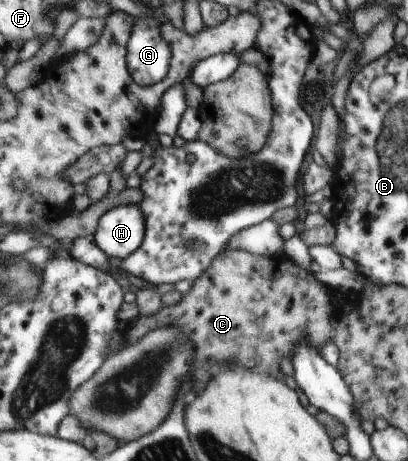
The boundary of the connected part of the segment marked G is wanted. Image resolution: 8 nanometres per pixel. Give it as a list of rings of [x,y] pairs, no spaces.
[[[145,16],[135,20],[127,44],[127,66],[139,86],[153,86],[169,74],[173,50],[163,37],[161,26],[163,22]]]

